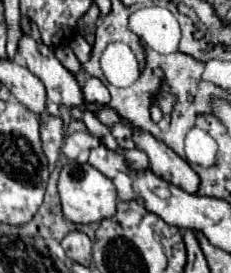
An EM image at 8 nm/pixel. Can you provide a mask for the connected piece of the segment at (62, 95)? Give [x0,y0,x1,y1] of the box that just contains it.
[18,35,84,109]

